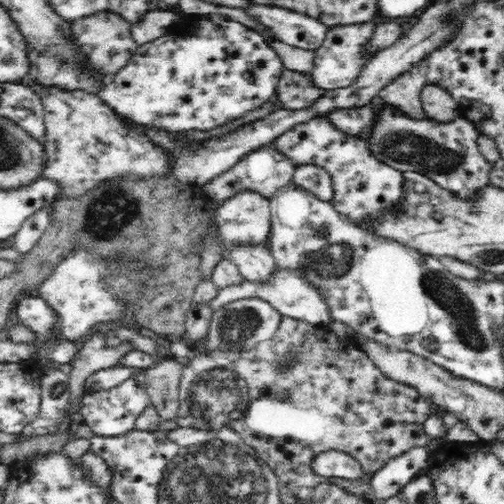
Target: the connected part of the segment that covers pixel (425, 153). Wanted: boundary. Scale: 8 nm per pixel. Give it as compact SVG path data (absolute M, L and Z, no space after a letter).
M386 108L376 123L370 141L372 150L386 163L405 170L416 170L428 175L439 186L452 192L458 201L478 200L487 187L491 186L494 161L484 156L478 148L480 131L470 122L458 116L450 122L438 122L432 119L414 121L398 109Z

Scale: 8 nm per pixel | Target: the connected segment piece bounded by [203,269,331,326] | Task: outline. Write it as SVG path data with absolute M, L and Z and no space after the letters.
M279 269L278 272L276 272L276 276L274 276L274 280L272 280L272 284L268 284L268 286L265 284L250 284L246 280L244 284L228 286L228 288L224 288L224 290L219 290L214 298L210 298L210 300L203 305L214 313L218 312L220 308L235 298L254 295L260 295L264 297L264 299L268 299L283 316L305 320L312 326L328 325L331 322L329 320L329 312L327 312L327 308L323 305L323 302L321 302L319 294L316 294L305 280L297 276L295 272L289 272L289 270Z

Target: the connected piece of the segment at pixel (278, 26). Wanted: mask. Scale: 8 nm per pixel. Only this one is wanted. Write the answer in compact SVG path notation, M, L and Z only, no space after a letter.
M257 5L248 11L270 25L278 33L278 40L309 50L322 47L331 30L330 25L310 15L276 6Z

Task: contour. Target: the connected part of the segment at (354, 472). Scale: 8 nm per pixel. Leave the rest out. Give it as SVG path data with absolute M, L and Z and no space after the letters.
M324 449L313 454L309 467L320 477L358 478L360 464L346 452L338 449Z

